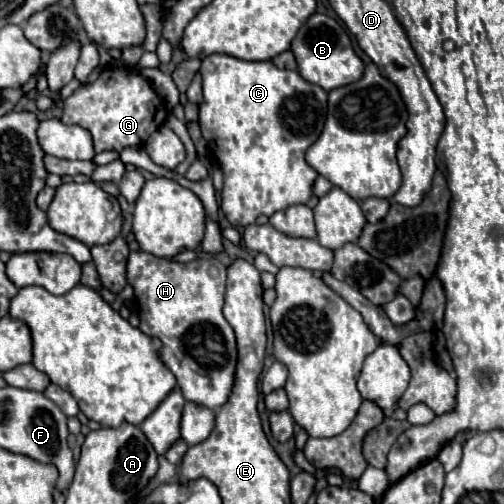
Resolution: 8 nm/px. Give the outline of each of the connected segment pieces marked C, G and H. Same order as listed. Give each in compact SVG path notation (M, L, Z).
M210 55L200 67L204 101L200 103L202 135L224 171L222 205L234 227L246 227L260 215L306 203L318 173L306 163L306 149L318 139L326 121L328 93L304 81L298 71L278 69L272 61L242 61Z
M114 67L104 69L94 83L80 87L64 101L62 121L90 131L96 153L120 153L126 147L144 147L148 137L166 121L166 117L168 109L148 79L132 67Z
M130 251L126 269L140 307L140 331L162 341L160 361L174 373L184 399L208 409L224 405L236 369L234 331L222 315L226 267L216 257L178 263L144 251Z

